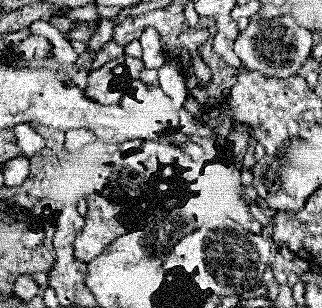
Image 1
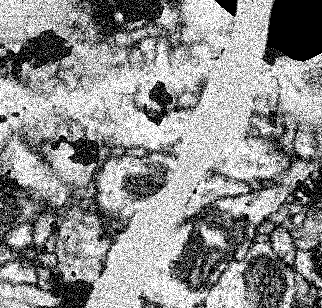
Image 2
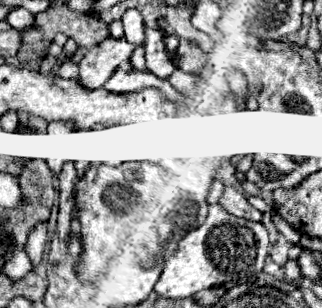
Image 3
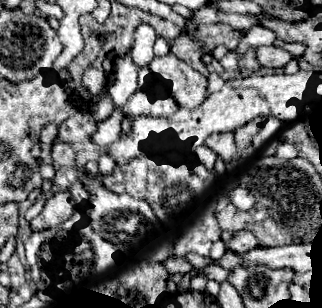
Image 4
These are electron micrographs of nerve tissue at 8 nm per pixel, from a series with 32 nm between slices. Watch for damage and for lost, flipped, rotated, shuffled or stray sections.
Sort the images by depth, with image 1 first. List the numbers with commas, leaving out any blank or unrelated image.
1, 4, 3, 2

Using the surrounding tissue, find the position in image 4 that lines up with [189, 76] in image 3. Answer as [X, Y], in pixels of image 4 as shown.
[95, 99]

